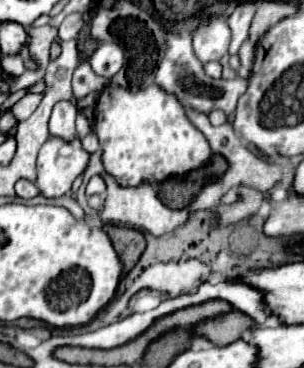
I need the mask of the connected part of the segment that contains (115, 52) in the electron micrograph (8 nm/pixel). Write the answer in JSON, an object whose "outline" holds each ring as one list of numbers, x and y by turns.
{"outline":[[101,43,93,53,89,65,97,75,111,79,123,67,123,49,119,49,119,45]]}

